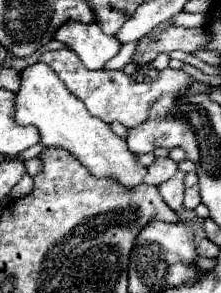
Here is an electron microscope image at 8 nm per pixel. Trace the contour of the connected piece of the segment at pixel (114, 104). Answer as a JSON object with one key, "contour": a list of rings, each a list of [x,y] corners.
{"contour":[[[61,47],[61,49],[55,49],[55,51],[47,51],[47,53],[43,53],[39,57],[39,61],[49,65],[59,75],[59,79],[67,85],[67,89],[77,99],[81,99],[85,103],[87,111],[91,111],[95,117],[99,117],[105,123],[119,121],[127,129],[131,129],[133,125],[139,125],[141,121],[147,119],[149,107],[153,105],[157,95],[167,93],[167,91],[177,91],[177,89],[183,89],[189,83],[193,83],[193,77],[189,77],[185,71],[171,68],[159,71],[153,84],[137,82],[135,76],[128,76],[122,70],[91,71],[83,69],[79,57],[75,57],[75,53],[71,53],[71,49],[67,49],[67,47]]]}

